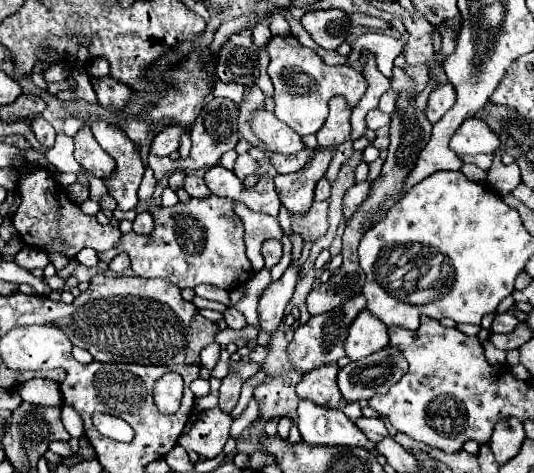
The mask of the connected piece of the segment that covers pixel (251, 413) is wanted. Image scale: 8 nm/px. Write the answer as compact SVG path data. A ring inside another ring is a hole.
M252 397L252 399L250 399L250 403L248 403L248 407L242 411L242 415L232 423L230 435L232 435L234 439L238 439L238 437L240 437L240 433L242 433L246 427L250 427L256 419L258 419L258 403L256 403L256 399Z

